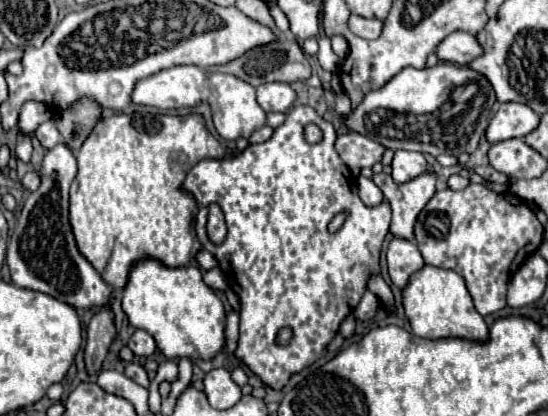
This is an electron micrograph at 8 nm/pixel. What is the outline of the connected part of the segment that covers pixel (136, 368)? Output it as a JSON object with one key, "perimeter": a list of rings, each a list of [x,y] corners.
{"perimeter":[[[128,362],[126,368],[124,368],[124,374],[126,374],[130,380],[134,380],[136,384],[144,386],[144,388],[148,388],[148,384],[150,384],[146,370],[144,370],[140,364],[136,364],[136,362]]]}

